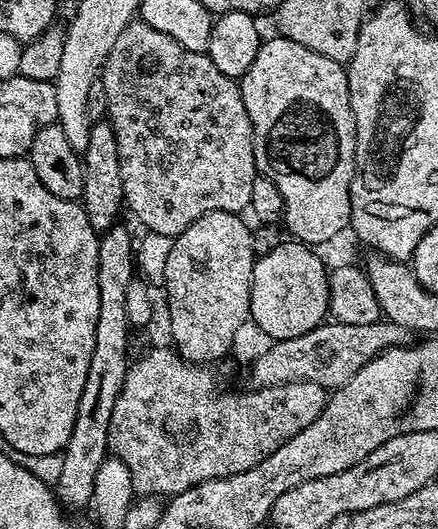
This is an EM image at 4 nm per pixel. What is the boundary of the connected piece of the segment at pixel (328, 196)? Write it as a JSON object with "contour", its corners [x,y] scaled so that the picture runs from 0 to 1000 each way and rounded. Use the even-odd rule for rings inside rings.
{"contour":[[[623,66],[594,87],[589,104],[580,104],[580,119],[571,119],[571,134],[546,147],[543,159],[553,172],[553,195],[562,195],[562,210],[571,217],[575,234],[575,261],[580,263],[580,301],[591,333],[616,338],[626,353],[644,367],[648,386],[646,431],[658,431],[669,450],[692,456],[705,467],[733,467],[747,456],[758,456],[783,433],[797,431],[804,416],[799,399],[799,346],[813,321],[813,234],[799,202],[799,164],[795,163],[795,134],[788,125],[763,119],[763,112],[744,112],[744,104],[726,104],[726,96],[708,96],[708,89],[689,89],[689,81],[671,81],[658,70]]]}

